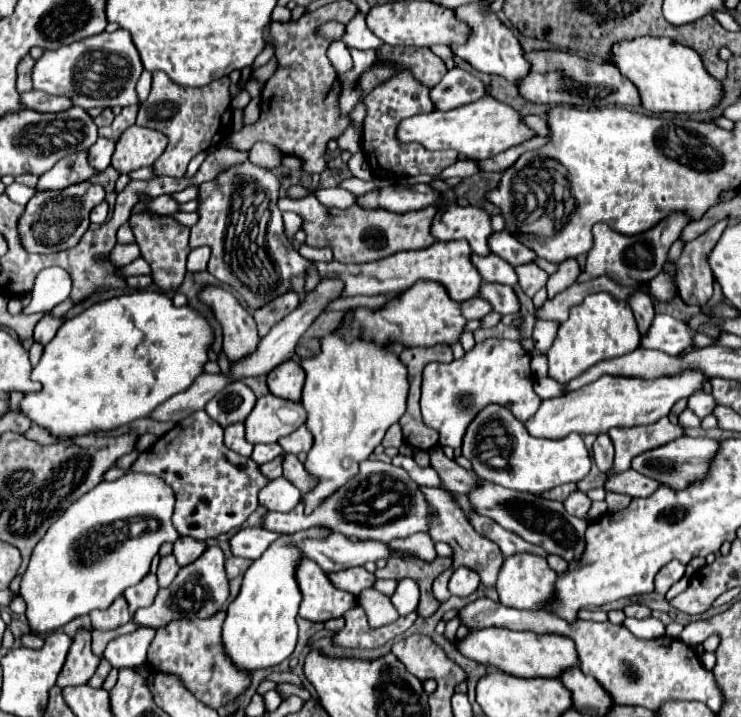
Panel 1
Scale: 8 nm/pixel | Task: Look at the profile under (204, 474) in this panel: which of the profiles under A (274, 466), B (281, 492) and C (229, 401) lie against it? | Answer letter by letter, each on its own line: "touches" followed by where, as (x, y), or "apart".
A: touches (263, 474)
B: touches (259, 490)
C: touches (213, 419)

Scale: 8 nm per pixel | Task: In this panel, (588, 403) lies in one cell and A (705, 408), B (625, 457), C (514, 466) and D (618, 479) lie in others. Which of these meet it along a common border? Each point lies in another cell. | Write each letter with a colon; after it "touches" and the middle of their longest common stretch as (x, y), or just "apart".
A: touches (694, 391)
B: touches (637, 425)
C: touches (547, 438)
D: apart

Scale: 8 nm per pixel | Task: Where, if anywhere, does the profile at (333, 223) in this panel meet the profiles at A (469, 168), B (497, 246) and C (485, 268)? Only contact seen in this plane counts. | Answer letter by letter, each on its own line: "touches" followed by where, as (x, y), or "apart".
A: apart
B: apart
C: apart

